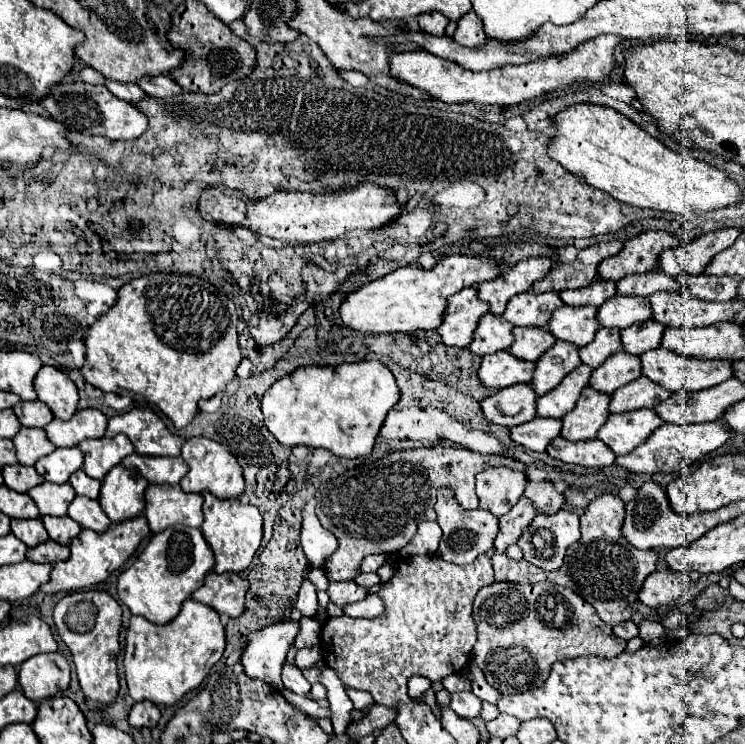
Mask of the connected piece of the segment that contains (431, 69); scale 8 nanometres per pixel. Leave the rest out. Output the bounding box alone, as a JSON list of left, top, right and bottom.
[390,36,624,106]

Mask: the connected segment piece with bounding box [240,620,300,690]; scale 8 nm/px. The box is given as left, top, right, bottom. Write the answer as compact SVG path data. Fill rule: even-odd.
M280 620L250 634L246 650L240 660L244 672L252 678L260 678L266 684L282 690L284 684L280 680L280 670L286 660L288 646L294 642L298 632L300 622Z

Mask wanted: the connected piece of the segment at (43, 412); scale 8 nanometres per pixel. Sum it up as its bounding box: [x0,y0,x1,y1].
[14,400,54,428]

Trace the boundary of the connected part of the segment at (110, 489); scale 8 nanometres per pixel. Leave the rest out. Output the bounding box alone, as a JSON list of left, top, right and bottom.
[100,464,148,522]

